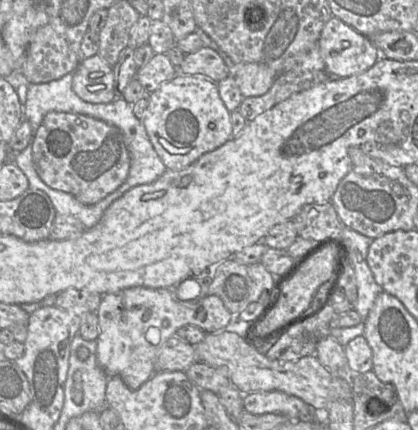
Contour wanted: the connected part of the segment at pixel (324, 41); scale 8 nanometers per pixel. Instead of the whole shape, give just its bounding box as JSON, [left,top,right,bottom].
[319,16,382,77]

